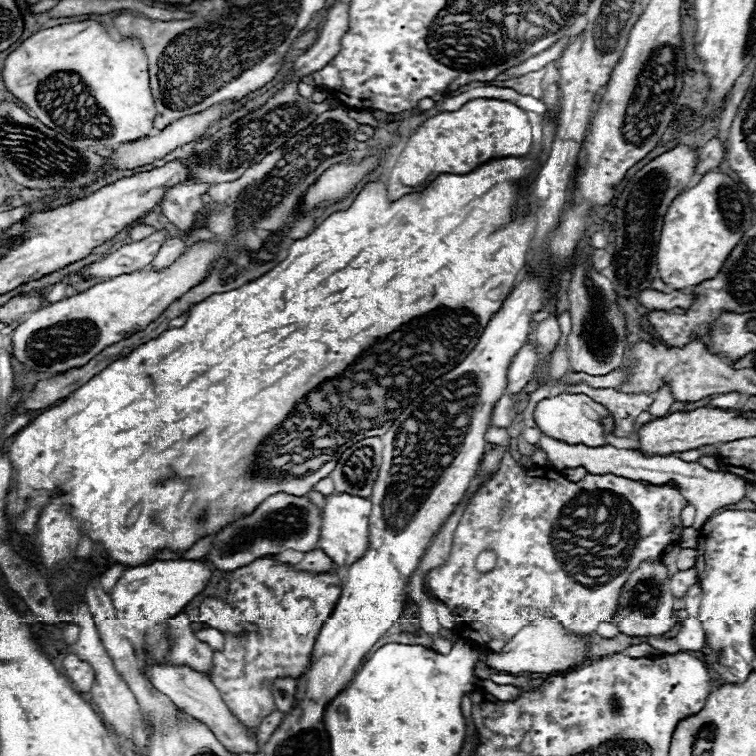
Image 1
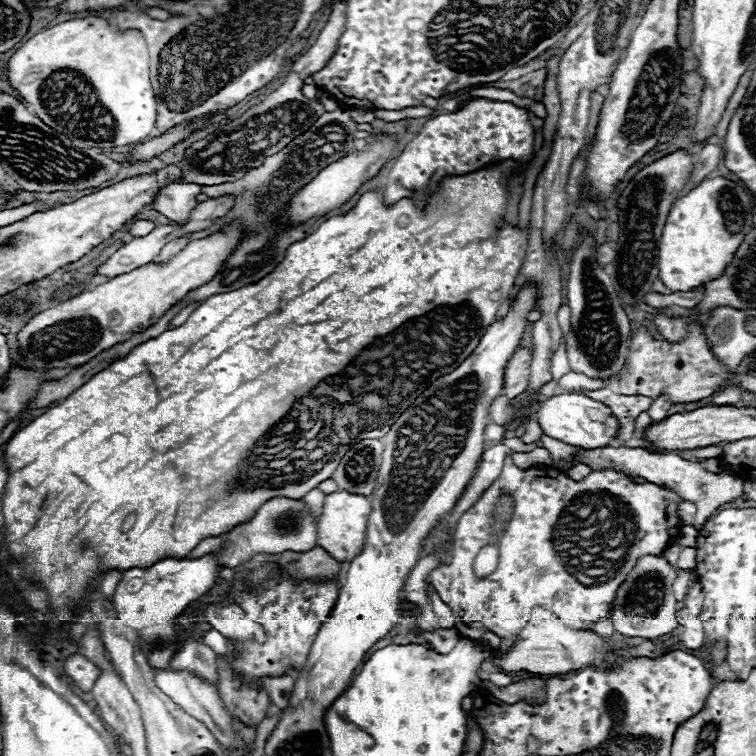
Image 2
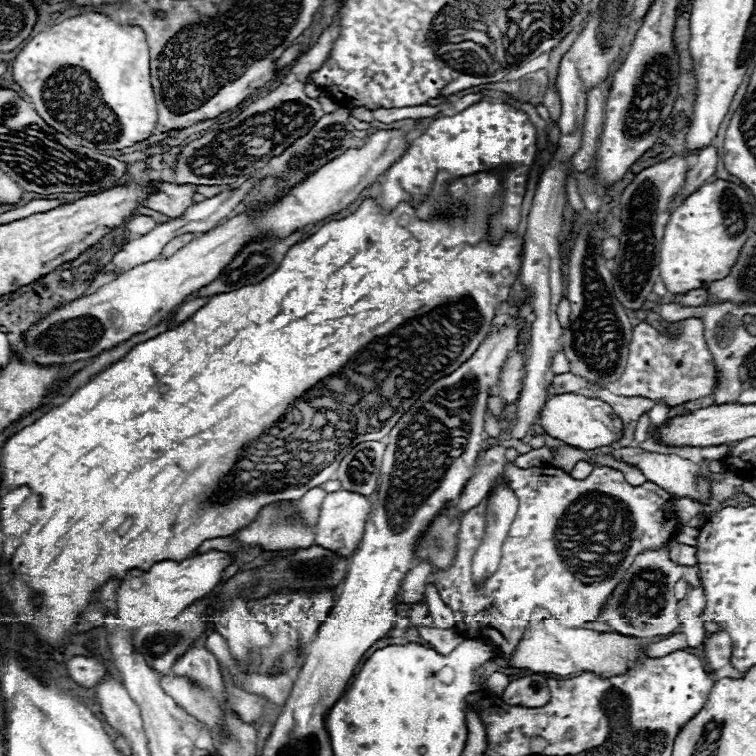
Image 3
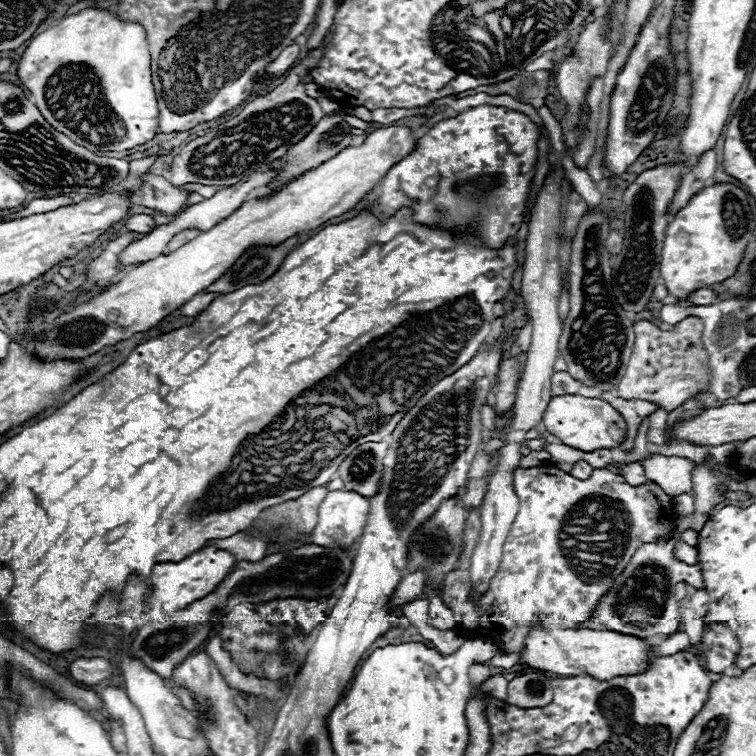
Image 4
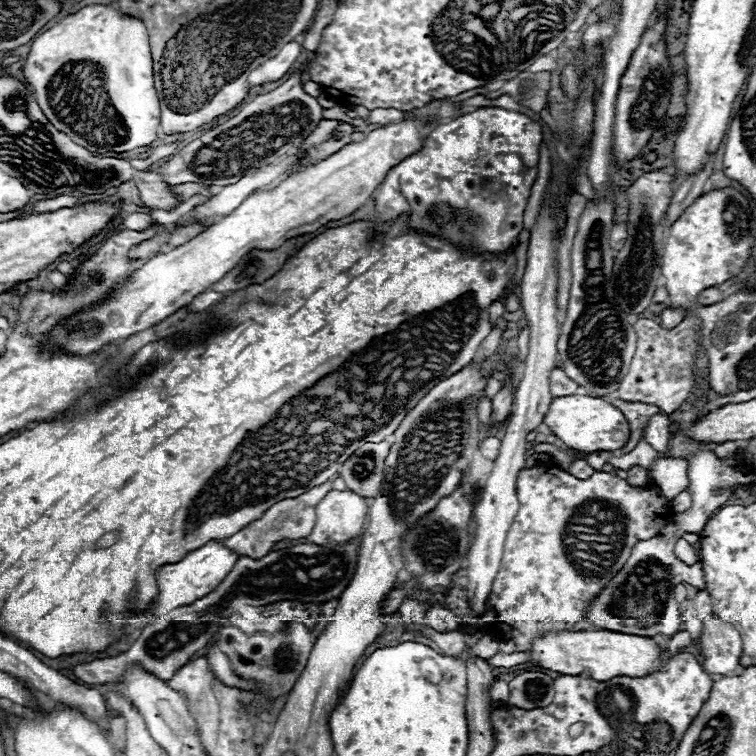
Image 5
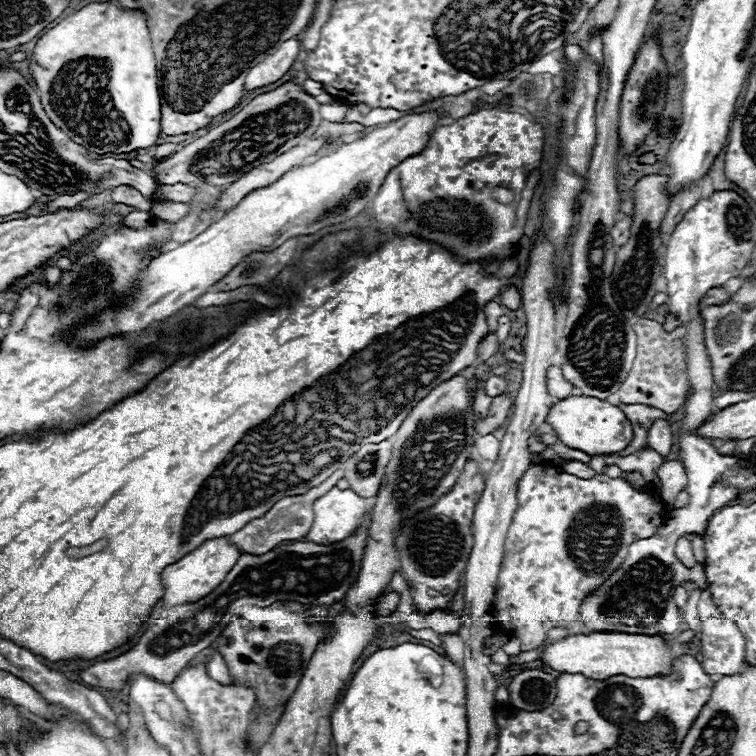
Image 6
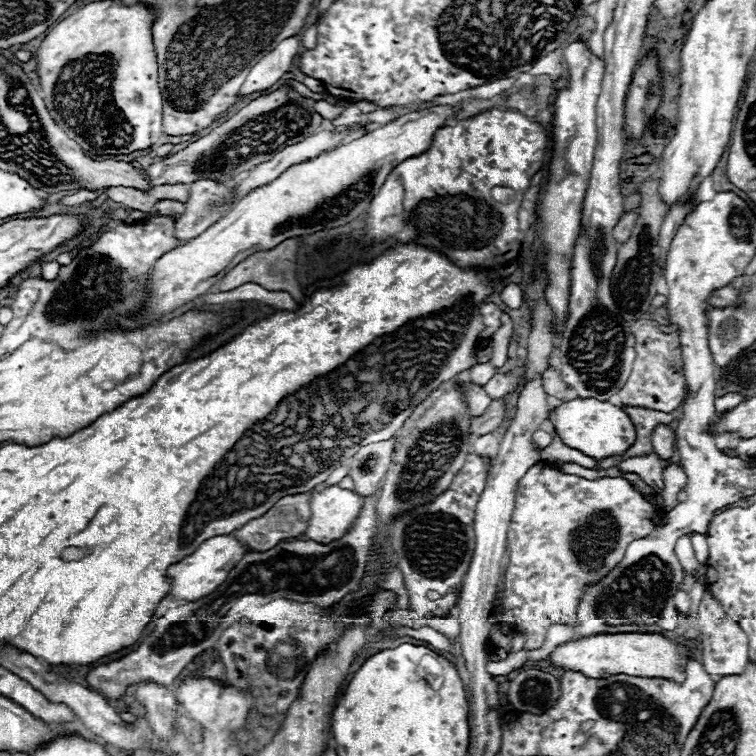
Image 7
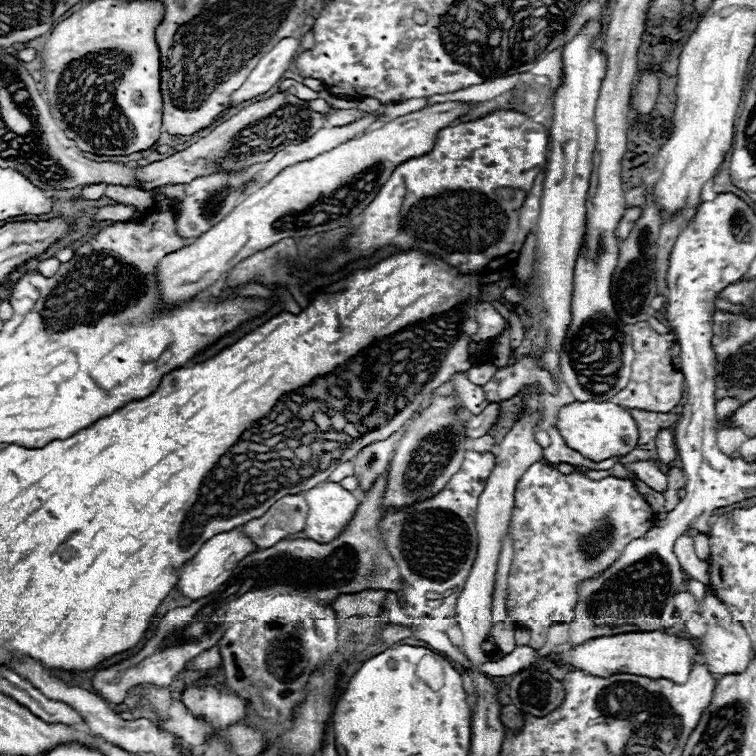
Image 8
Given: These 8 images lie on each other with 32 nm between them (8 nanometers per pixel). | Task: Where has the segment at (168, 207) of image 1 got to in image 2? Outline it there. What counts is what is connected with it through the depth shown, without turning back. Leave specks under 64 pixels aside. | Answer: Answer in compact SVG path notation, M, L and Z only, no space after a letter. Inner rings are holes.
M166 184L150 208L164 214L168 220L186 222L190 208L198 206L196 196L200 194L200 188L202 186L198 184Z

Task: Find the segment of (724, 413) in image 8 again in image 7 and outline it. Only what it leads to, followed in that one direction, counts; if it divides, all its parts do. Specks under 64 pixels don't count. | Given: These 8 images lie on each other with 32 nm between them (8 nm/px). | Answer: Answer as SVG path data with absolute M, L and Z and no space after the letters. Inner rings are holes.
M726 394L726 396L722 396L722 398L716 398L716 402L714 402L716 414L720 416L720 414L728 412L728 410L736 408L740 402L742 402L742 396L740 396L740 394Z

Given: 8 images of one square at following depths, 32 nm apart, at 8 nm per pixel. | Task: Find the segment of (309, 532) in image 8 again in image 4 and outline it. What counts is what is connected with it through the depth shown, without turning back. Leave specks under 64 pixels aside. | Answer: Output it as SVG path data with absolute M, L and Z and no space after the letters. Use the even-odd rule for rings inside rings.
M332 490L318 506L318 524L312 530L312 542L324 548L334 544L356 544L362 536L370 510L368 498L350 490Z

